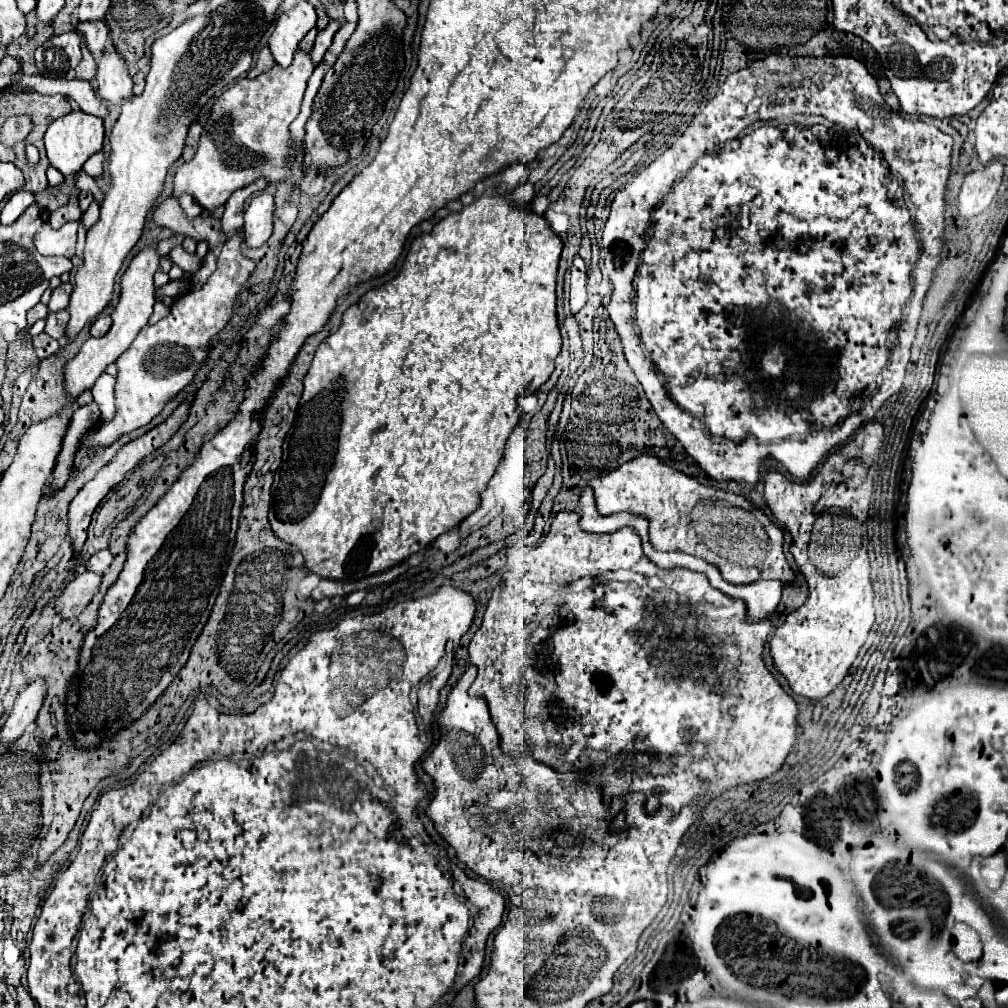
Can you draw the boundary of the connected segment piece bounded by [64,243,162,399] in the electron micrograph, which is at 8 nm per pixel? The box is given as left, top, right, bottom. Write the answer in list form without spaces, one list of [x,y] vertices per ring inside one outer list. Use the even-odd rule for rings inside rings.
[[[150,243],[146,245],[128,265],[126,273],[122,275],[122,295],[120,295],[120,303],[116,305],[114,313],[112,313],[112,321],[114,325],[110,327],[110,331],[104,335],[104,337],[90,337],[82,349],[78,351],[78,355],[68,361],[68,365],[64,367],[64,379],[66,379],[66,389],[68,389],[68,395],[72,399],[76,399],[82,391],[90,389],[94,385],[94,381],[106,371],[106,367],[110,363],[114,363],[128,347],[130,343],[136,339],[138,331],[148,325],[148,319],[152,315],[152,307],[154,307],[154,293],[156,293],[156,287],[154,287],[154,273],[160,269],[160,261],[162,261],[162,255],[156,251],[158,249],[158,243]]]

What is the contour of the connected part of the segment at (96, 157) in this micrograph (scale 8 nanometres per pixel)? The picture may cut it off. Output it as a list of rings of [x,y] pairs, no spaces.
[[[98,151],[98,153],[94,153],[94,155],[84,163],[82,169],[84,169],[88,175],[98,177],[98,175],[102,173],[102,167],[104,167],[104,153]]]

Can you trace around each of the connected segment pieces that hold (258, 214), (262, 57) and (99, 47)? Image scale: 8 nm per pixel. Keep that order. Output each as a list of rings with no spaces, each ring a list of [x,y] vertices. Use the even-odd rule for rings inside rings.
[[[262,191],[252,197],[246,215],[244,215],[244,233],[248,247],[264,245],[272,235],[274,225],[274,195],[270,191]]]
[[[264,47],[264,49],[260,51],[260,55],[258,55],[256,65],[254,65],[254,67],[248,71],[248,77],[250,77],[250,79],[252,79],[252,77],[258,77],[260,73],[270,71],[274,65],[276,65],[276,61],[272,59],[272,53],[268,51],[268,47]]]
[[[88,21],[88,23],[78,23],[76,29],[84,35],[86,45],[94,57],[104,55],[106,43],[108,43],[108,27],[104,21]]]

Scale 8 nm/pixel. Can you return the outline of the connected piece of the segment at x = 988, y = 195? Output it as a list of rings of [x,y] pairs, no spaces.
[[[992,161],[986,167],[966,175],[966,181],[960,189],[960,217],[974,217],[992,203],[1002,181],[1002,169],[1004,165],[1000,161]]]

